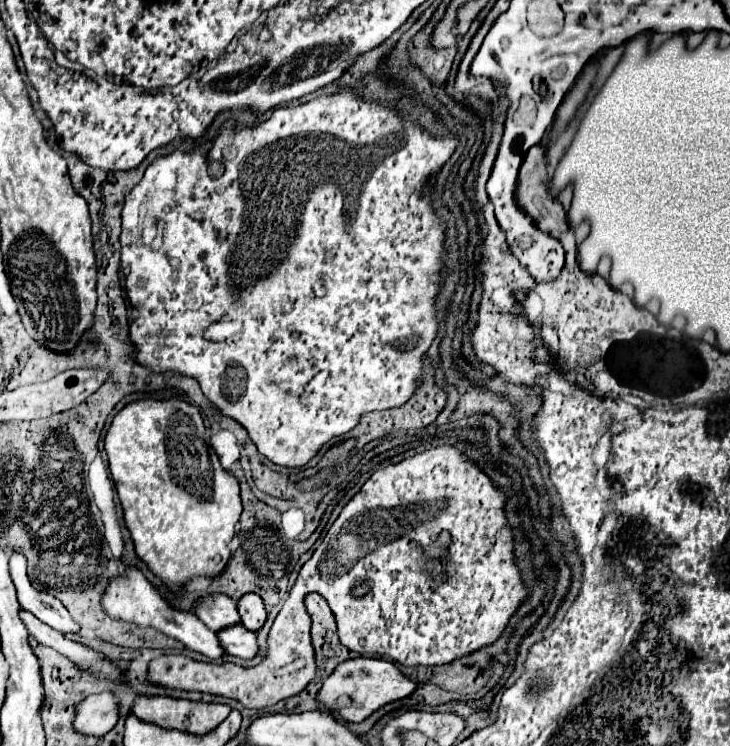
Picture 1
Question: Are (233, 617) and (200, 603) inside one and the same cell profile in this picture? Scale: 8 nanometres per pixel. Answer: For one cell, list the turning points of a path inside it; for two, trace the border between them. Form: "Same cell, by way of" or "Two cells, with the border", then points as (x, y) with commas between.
Same cell, by way of (217, 614)

